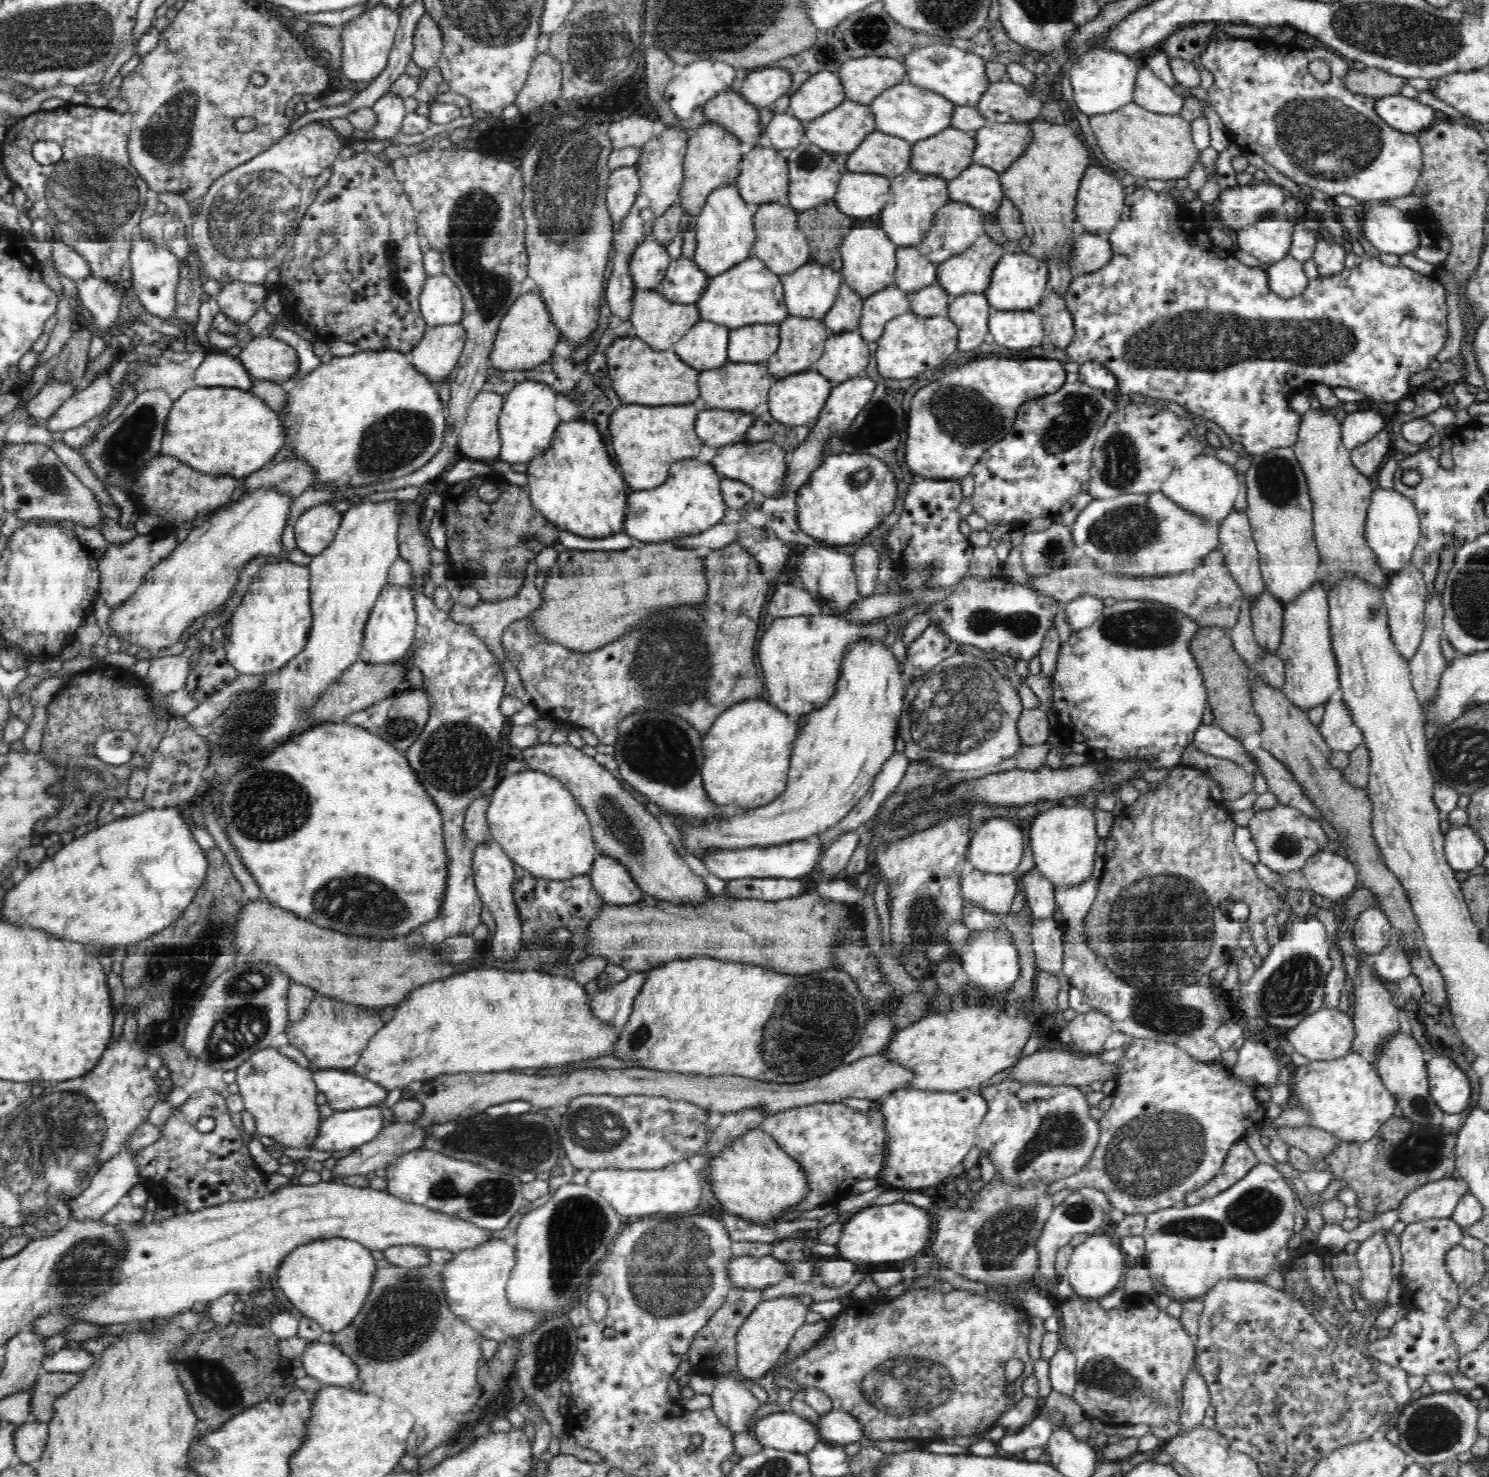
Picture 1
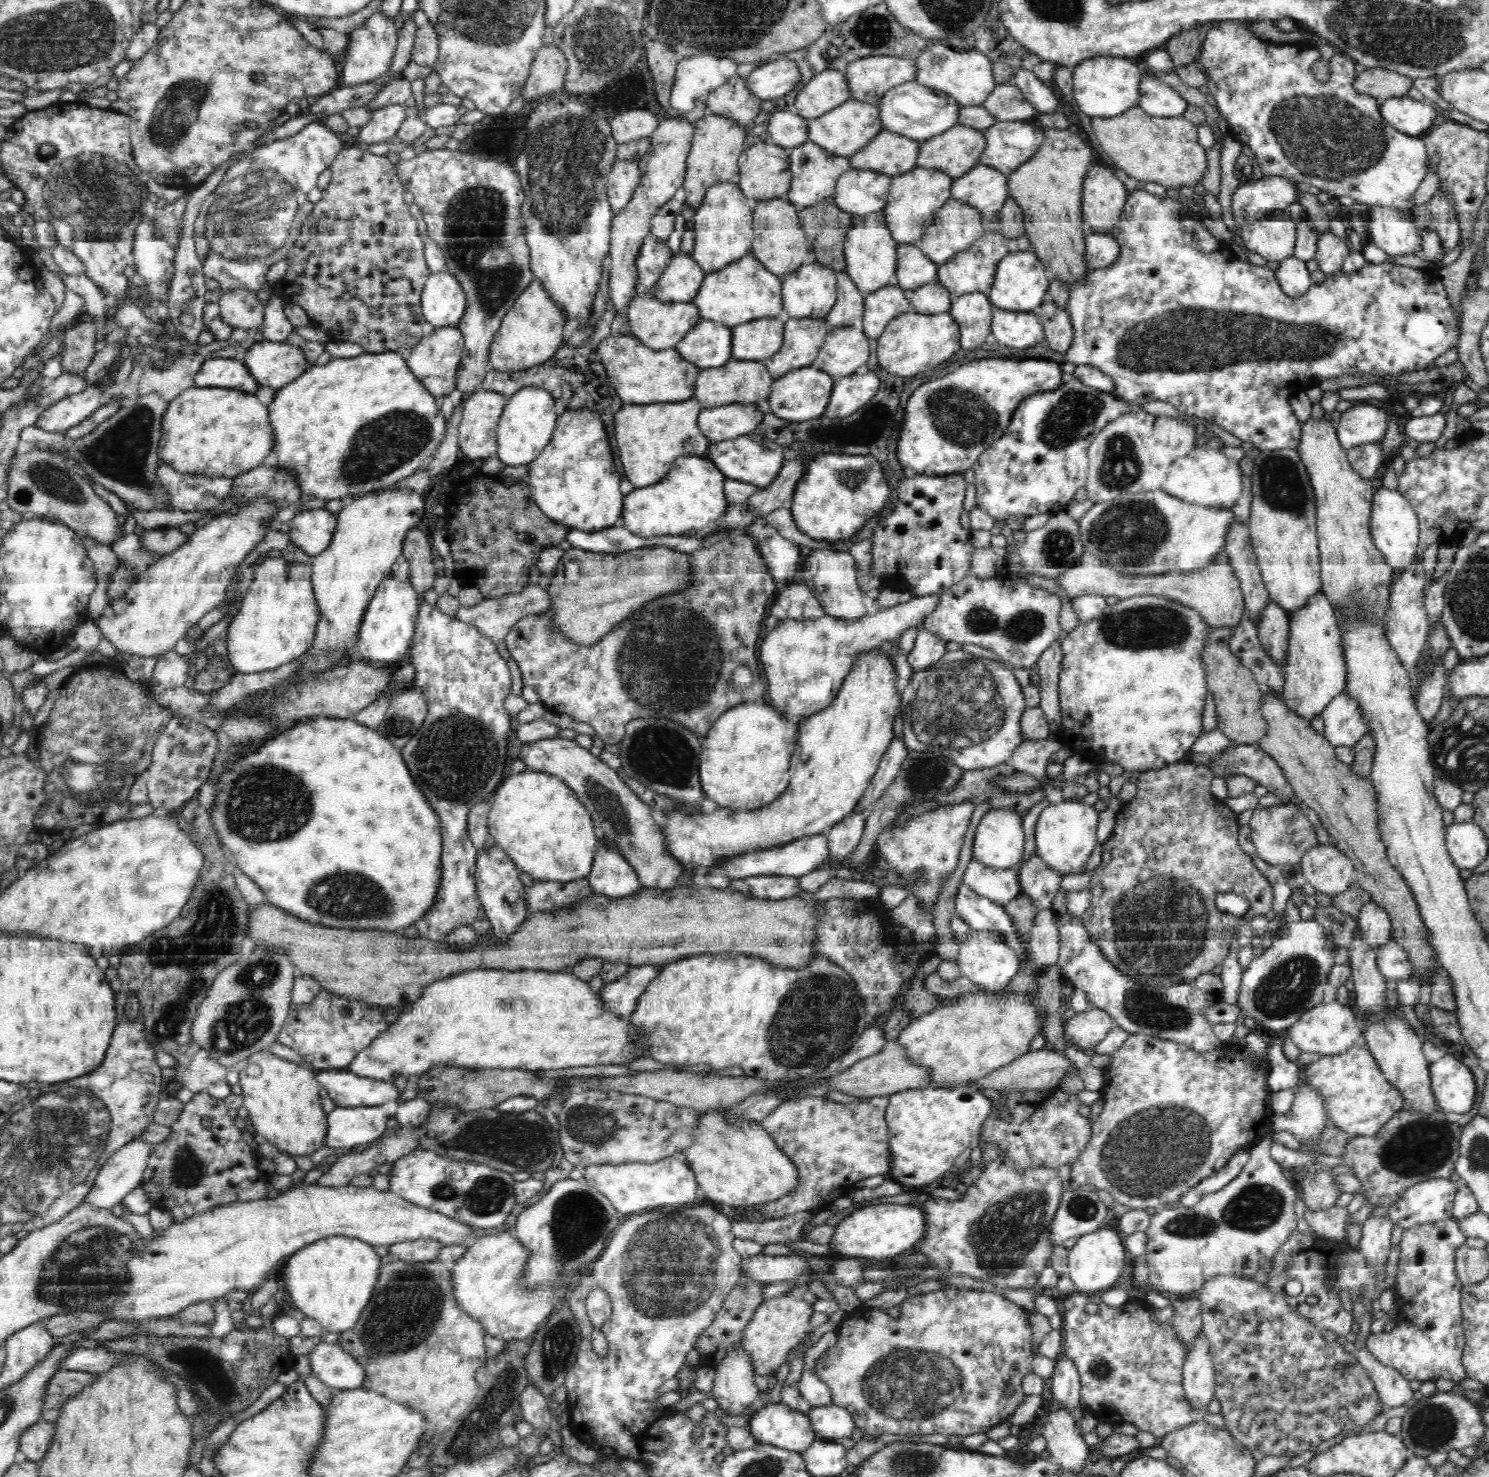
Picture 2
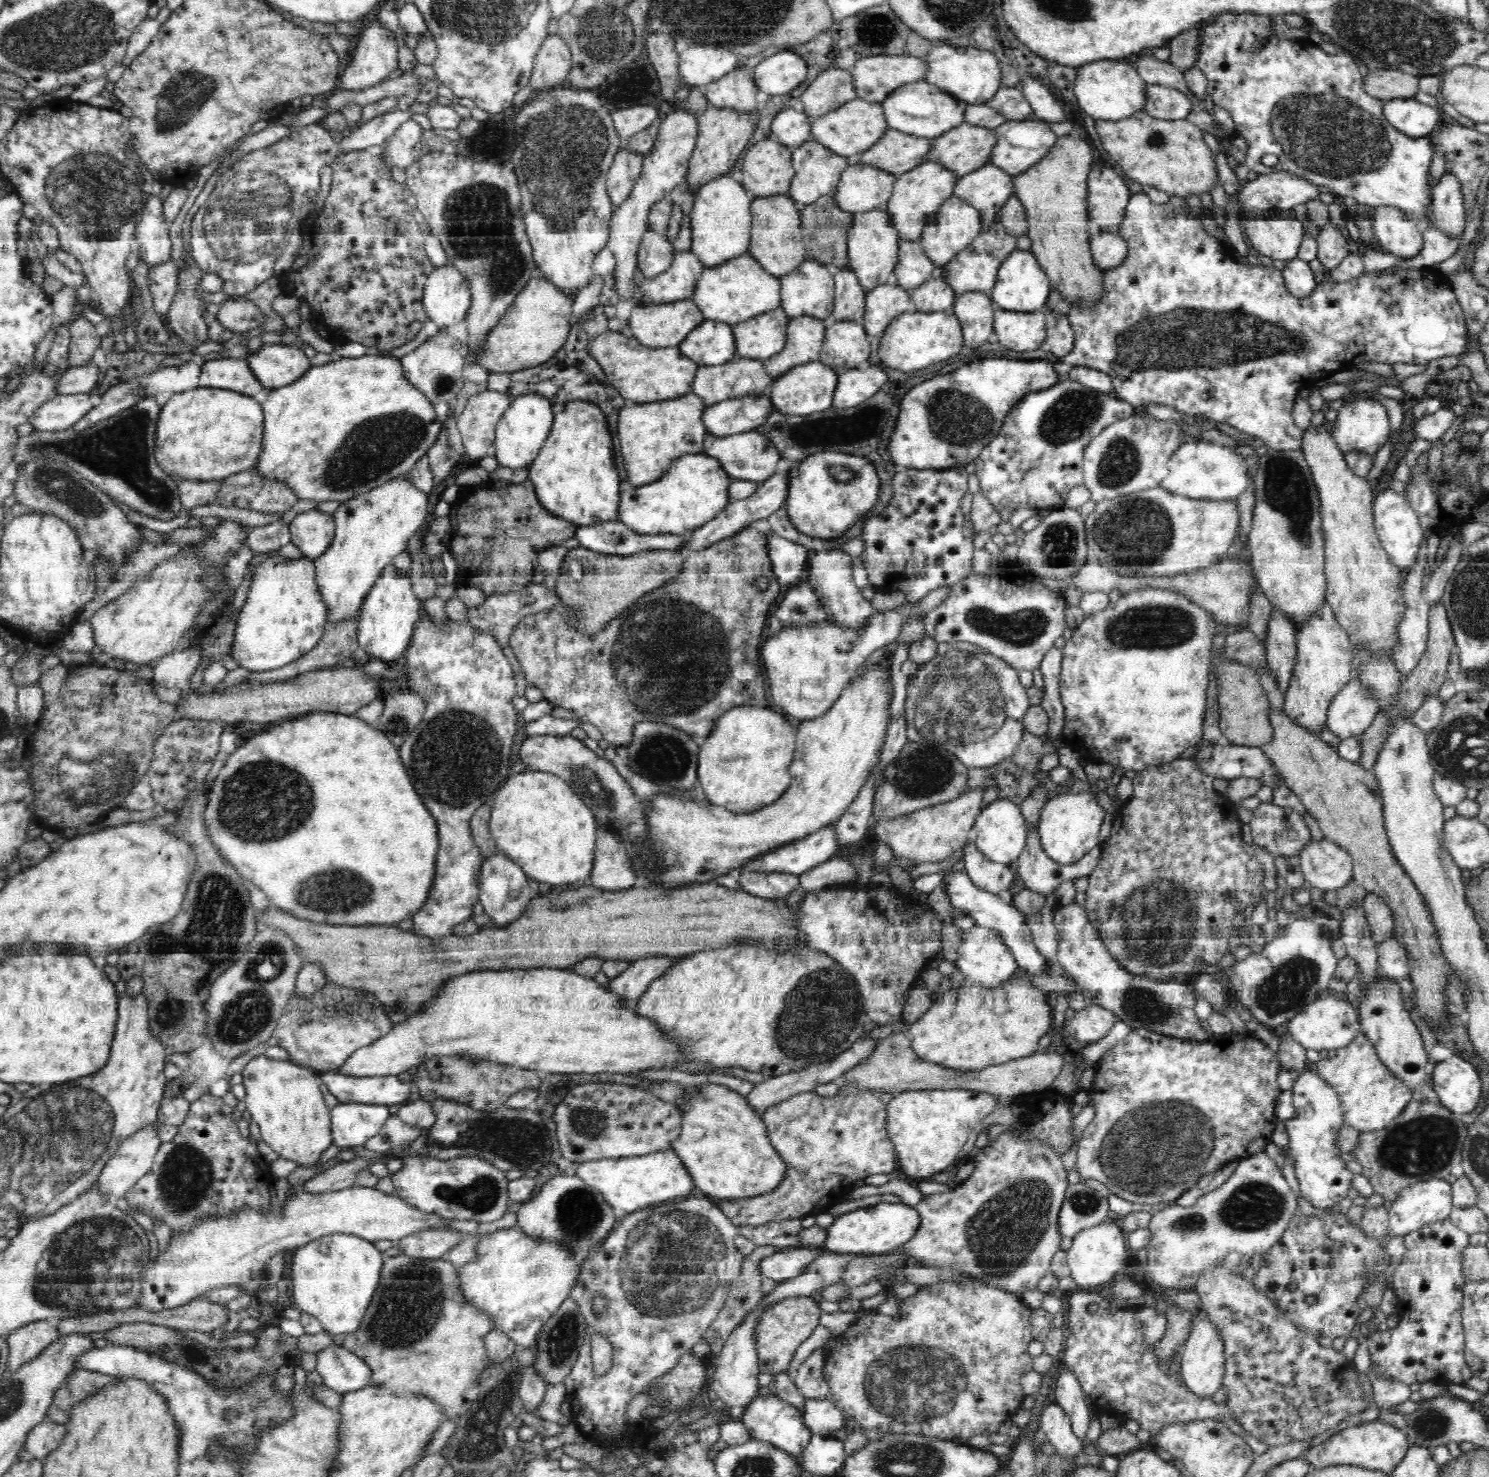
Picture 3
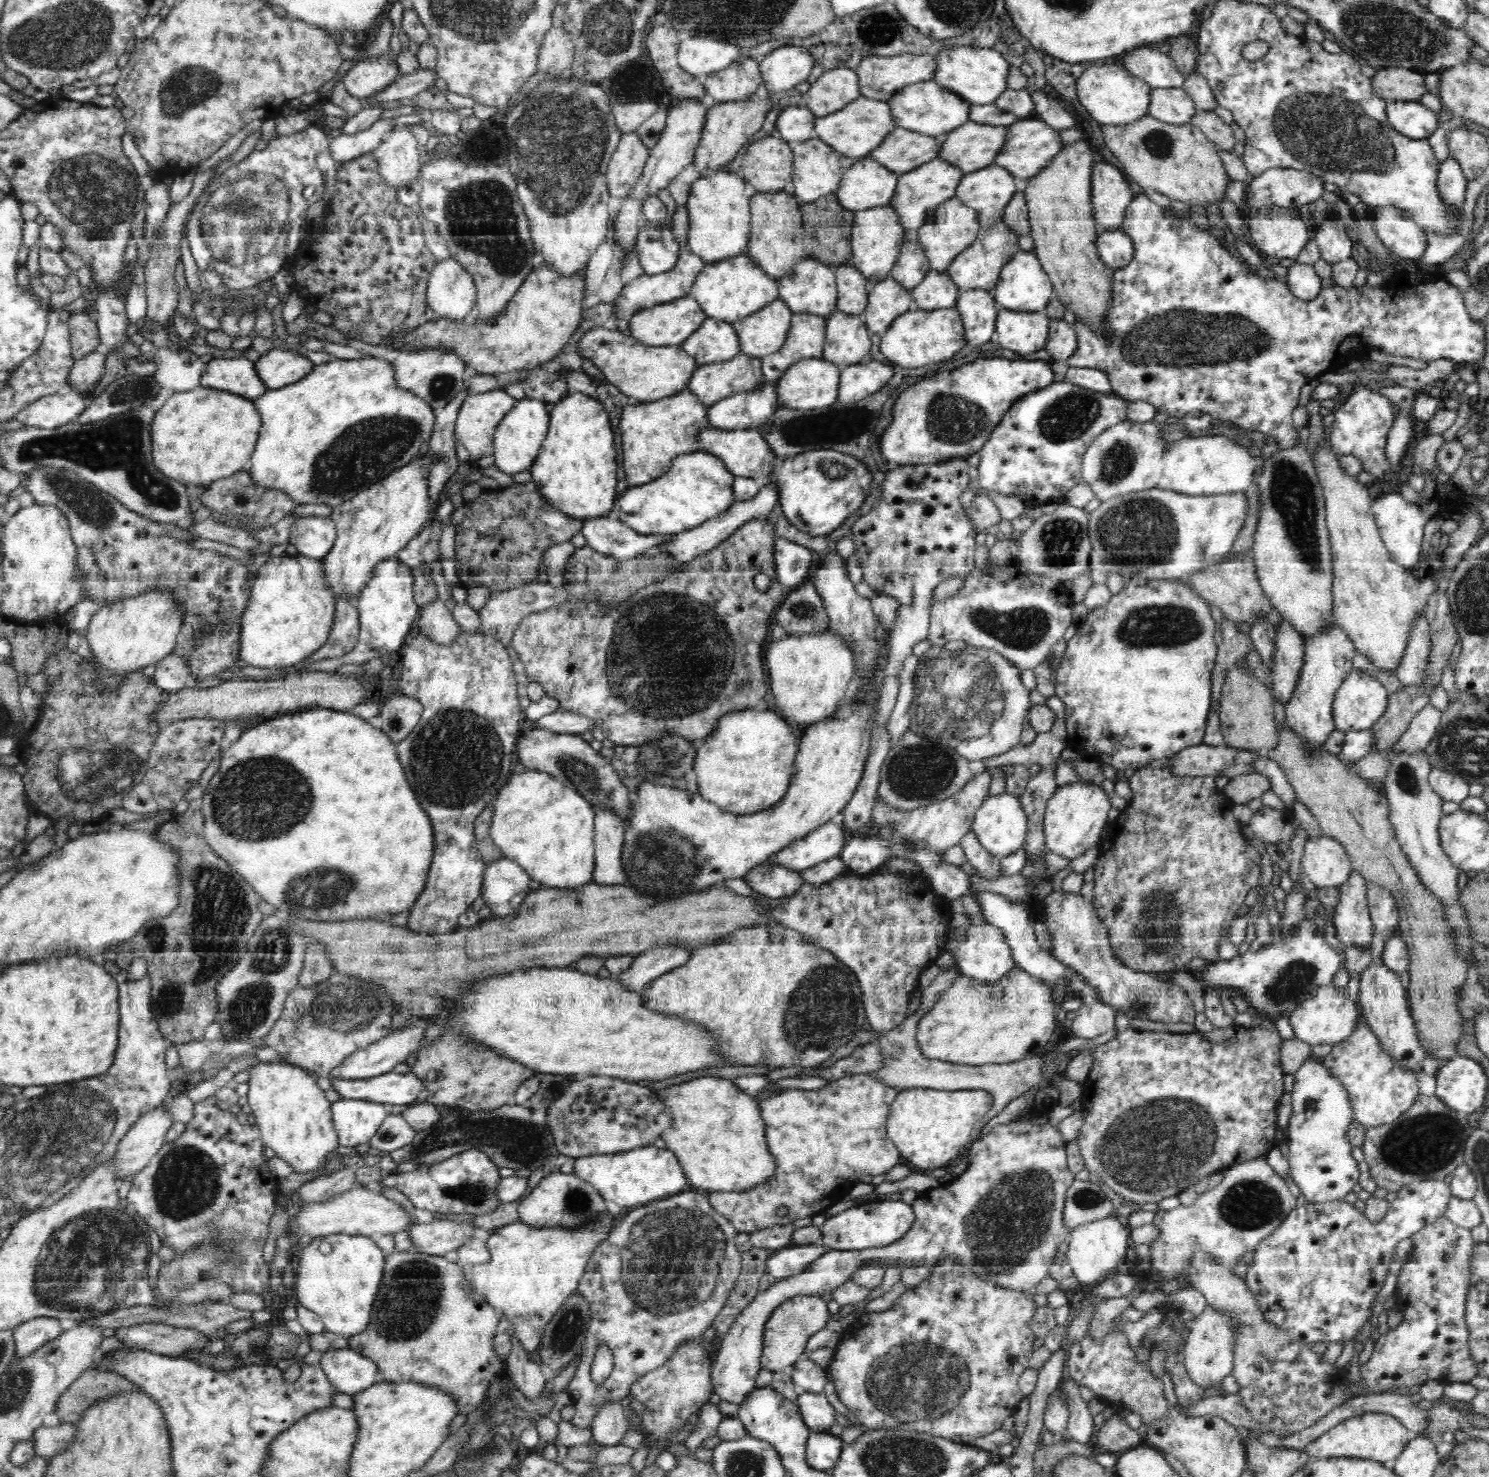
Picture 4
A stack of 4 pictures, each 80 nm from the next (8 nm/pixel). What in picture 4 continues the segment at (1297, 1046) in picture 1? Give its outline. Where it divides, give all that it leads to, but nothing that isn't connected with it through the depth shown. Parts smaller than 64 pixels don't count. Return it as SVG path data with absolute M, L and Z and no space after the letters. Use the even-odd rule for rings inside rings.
M1314 986L1309 992L1308 998L1296 1006L1296 1010L1290 1013L1290 1024L1298 1040L1308 1045L1330 1044L1336 1045L1343 1042L1356 1028L1359 1014L1354 1001L1348 999L1348 993L1342 987Z

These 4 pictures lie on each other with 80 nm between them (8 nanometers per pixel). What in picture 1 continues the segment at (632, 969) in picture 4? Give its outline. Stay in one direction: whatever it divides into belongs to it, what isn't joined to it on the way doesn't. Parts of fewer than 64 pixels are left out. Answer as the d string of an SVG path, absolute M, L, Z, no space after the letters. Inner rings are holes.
M646 970L632 972L614 986L589 995L589 1011L601 1022L623 1028L631 1015L635 998L643 988Z

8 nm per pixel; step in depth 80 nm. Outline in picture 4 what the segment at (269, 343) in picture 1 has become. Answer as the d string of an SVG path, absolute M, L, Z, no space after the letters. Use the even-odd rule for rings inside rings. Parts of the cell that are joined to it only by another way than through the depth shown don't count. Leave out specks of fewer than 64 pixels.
M274 348L256 360L256 372L268 389L291 385L307 376L315 365L299 350Z

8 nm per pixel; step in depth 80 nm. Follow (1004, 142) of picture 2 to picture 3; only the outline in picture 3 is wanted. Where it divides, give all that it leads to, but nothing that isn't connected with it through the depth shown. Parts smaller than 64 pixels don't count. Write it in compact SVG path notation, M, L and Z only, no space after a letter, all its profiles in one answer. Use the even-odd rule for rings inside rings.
M1044 120L1007 121L994 130L996 135L998 135L998 142L992 150L990 163L999 166L1013 177L1027 172L1030 168L1034 168L1038 162L1046 158L1048 152L1058 142L1058 136L1056 136Z

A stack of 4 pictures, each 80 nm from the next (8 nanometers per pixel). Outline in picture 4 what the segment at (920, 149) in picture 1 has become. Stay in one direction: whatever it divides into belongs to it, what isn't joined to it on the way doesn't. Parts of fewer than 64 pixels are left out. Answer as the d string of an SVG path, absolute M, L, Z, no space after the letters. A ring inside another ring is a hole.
M968 121L944 135L938 157L954 163L963 174L994 164L994 158L1004 146L1006 126L990 126Z

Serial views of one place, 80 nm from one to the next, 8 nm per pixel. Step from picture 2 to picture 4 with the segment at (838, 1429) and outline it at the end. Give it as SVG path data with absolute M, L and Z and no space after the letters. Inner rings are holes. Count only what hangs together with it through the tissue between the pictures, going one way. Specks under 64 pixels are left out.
M805 1393L797 1398L797 1405L802 1413L803 1421L814 1432L830 1431L836 1422L836 1410L826 1399L824 1393Z

